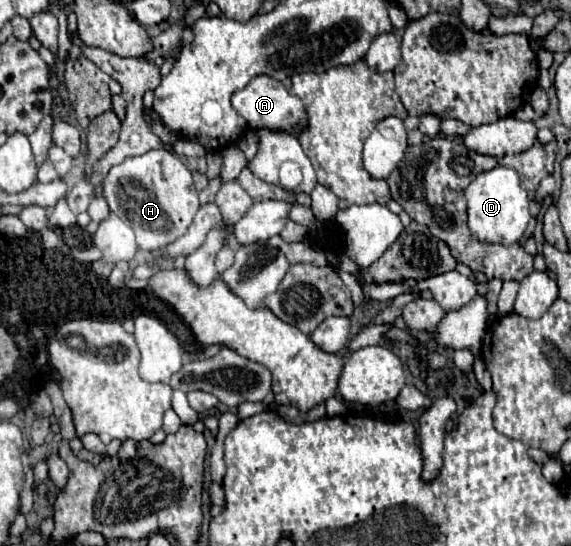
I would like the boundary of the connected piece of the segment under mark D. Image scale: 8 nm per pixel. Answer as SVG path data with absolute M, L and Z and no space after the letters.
M497 166L493 170L481 172L465 190L467 198L467 214L469 214L469 230L483 242L499 242L499 244L513 244L519 242L525 234L529 214L529 196L527 190L521 188L519 174L513 168Z

